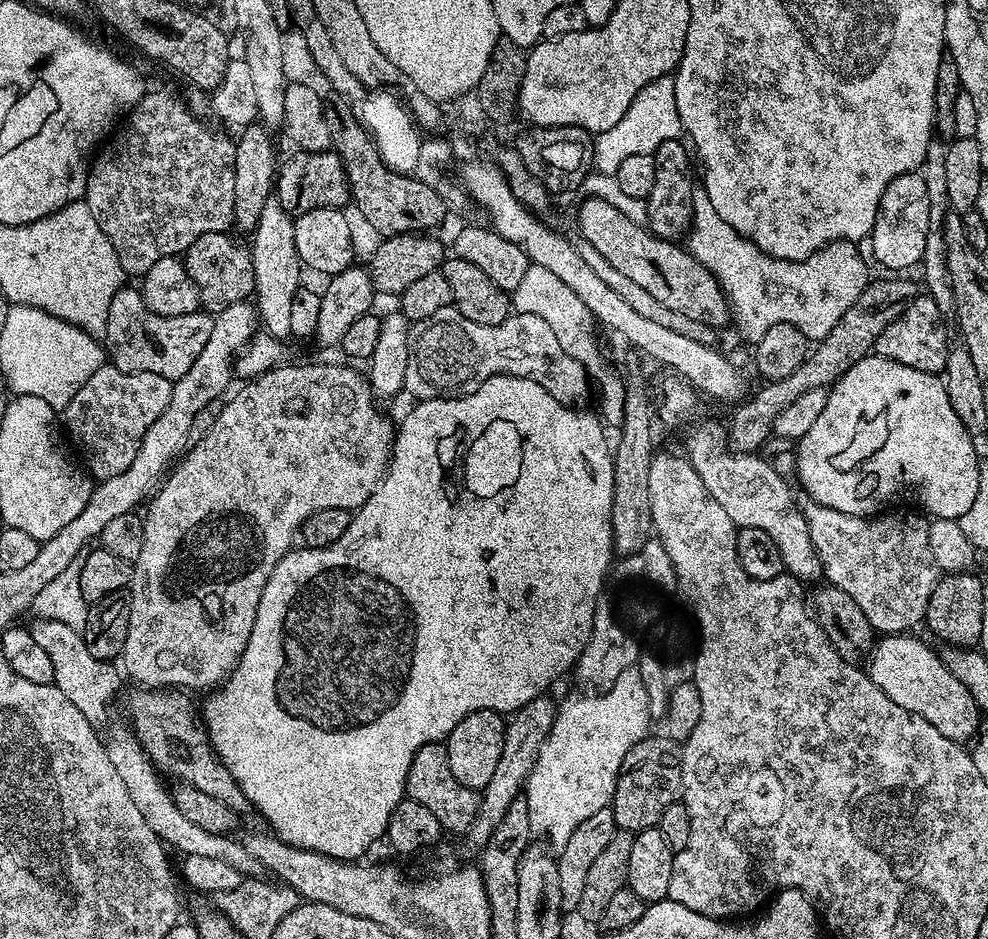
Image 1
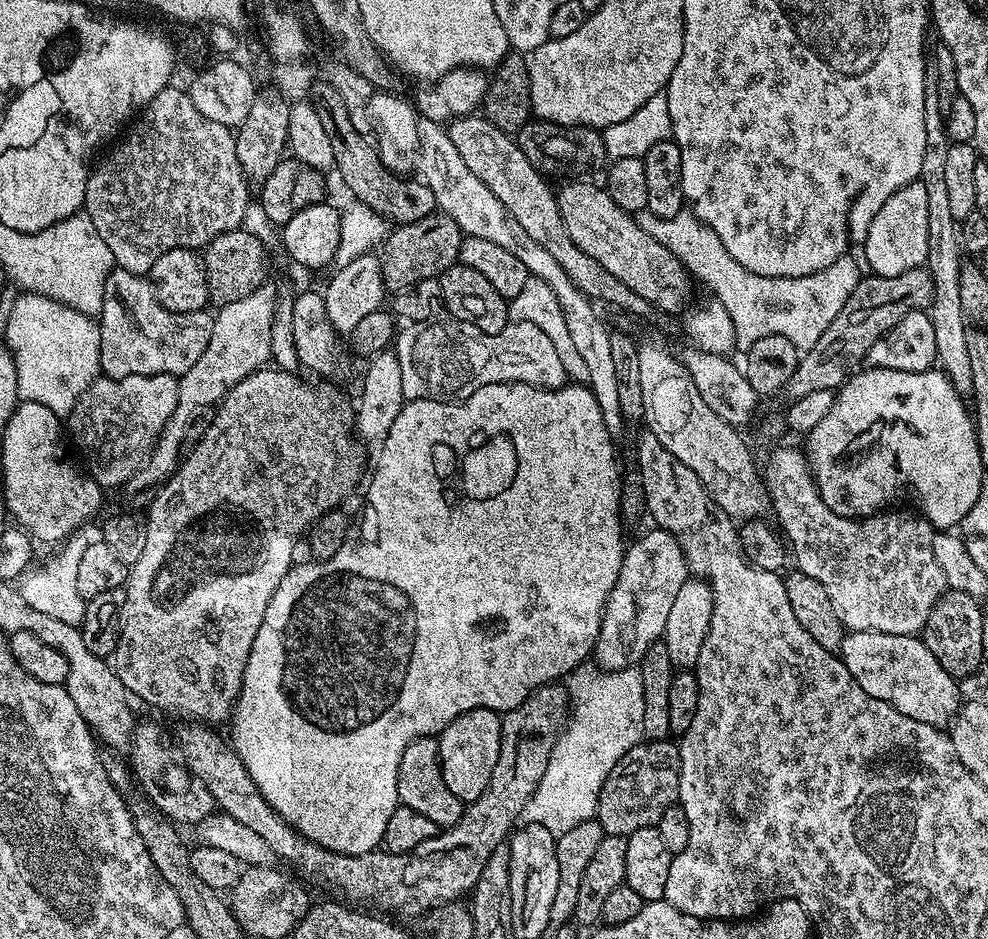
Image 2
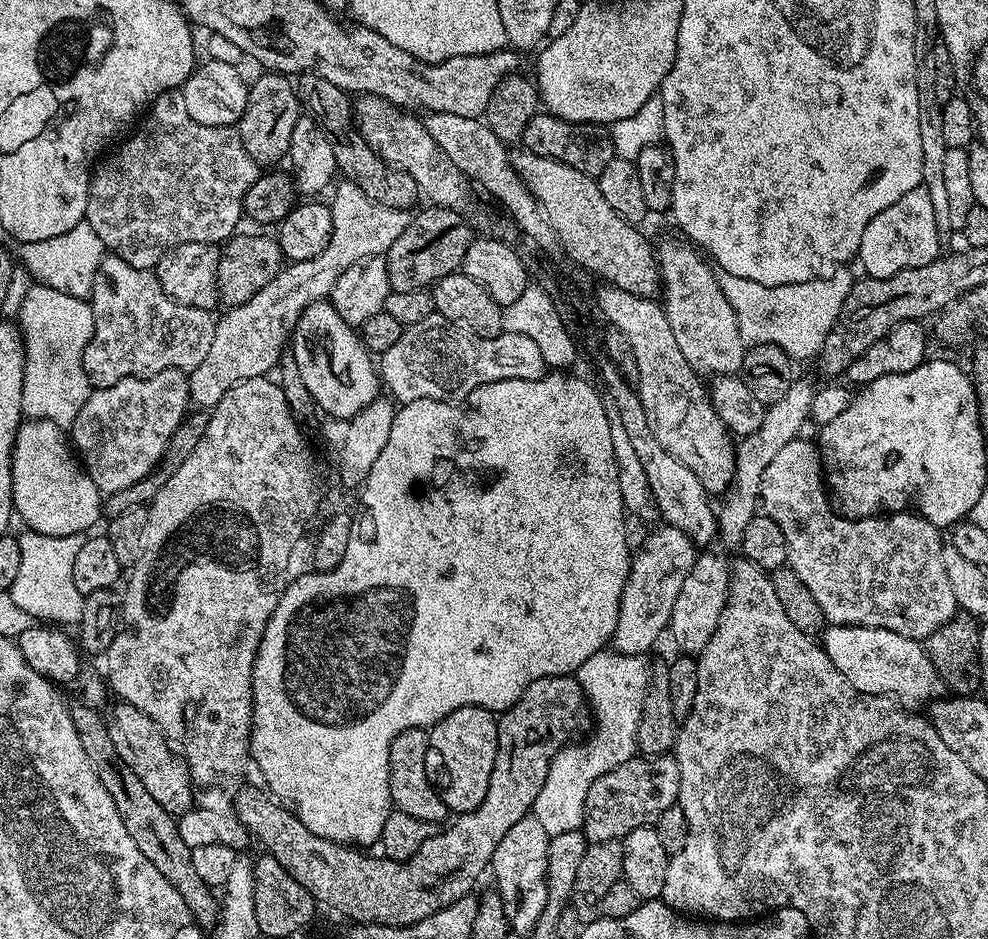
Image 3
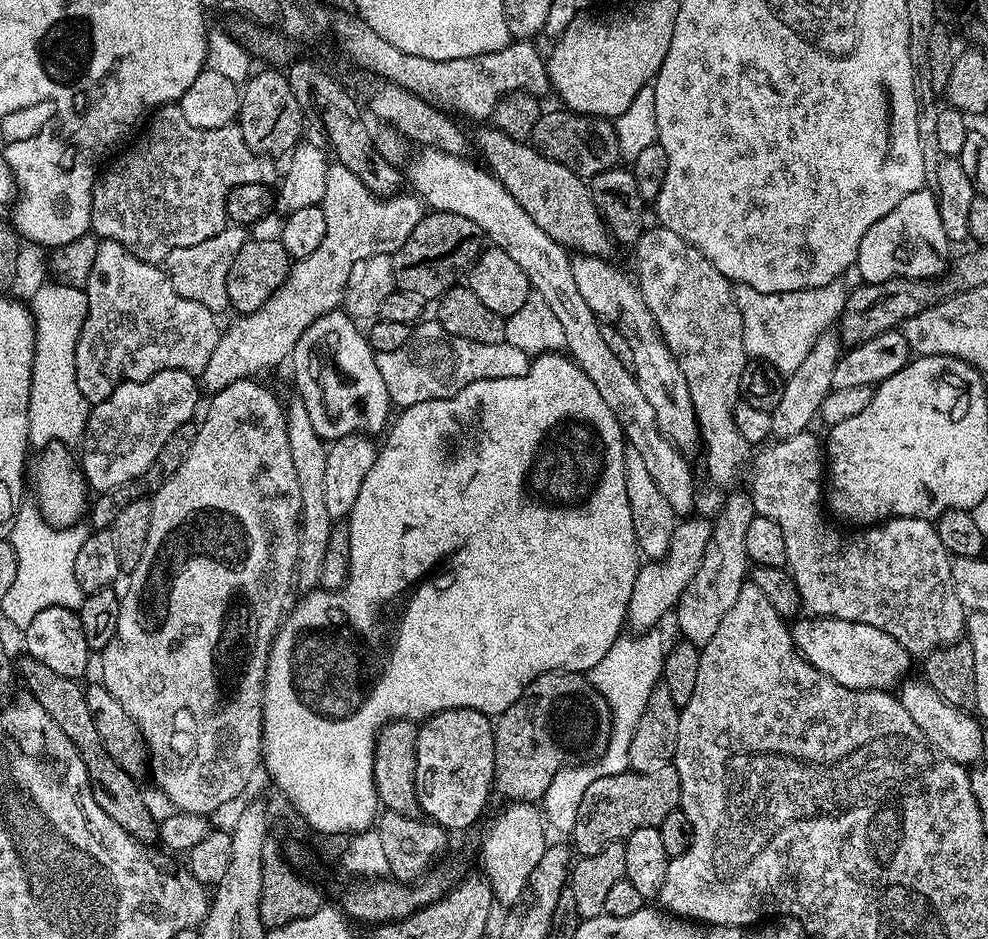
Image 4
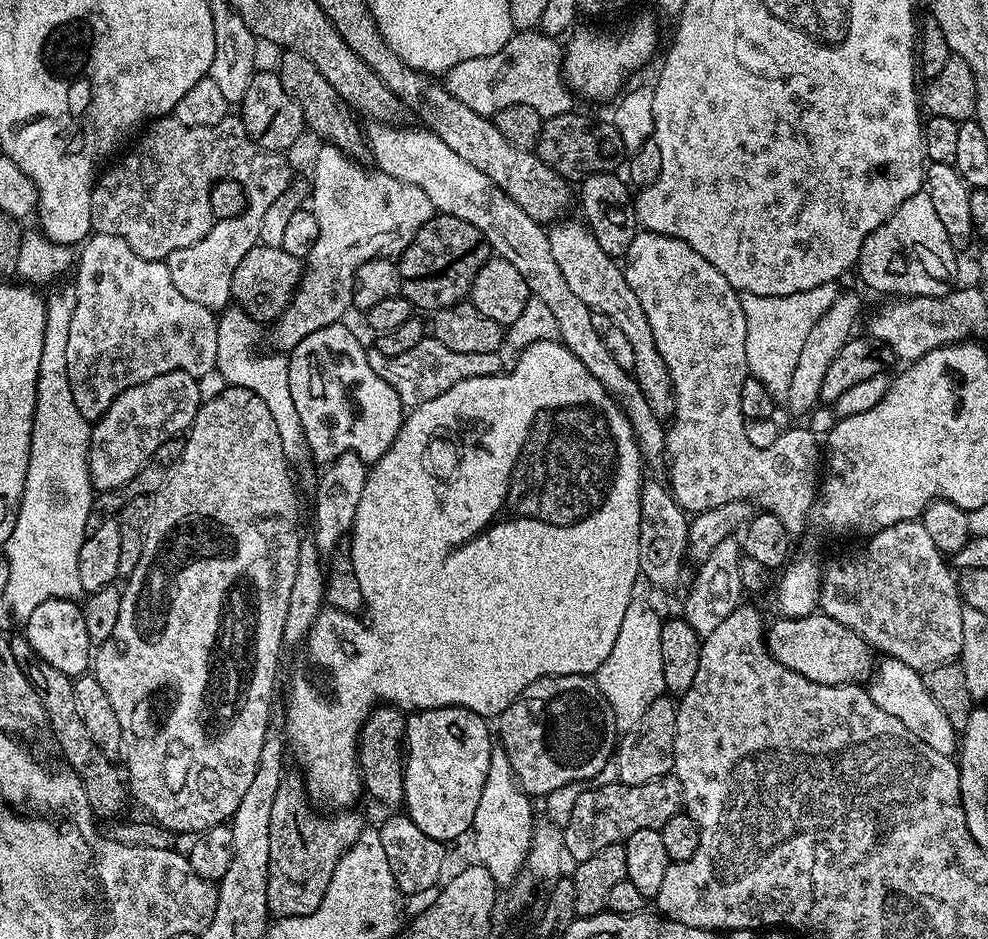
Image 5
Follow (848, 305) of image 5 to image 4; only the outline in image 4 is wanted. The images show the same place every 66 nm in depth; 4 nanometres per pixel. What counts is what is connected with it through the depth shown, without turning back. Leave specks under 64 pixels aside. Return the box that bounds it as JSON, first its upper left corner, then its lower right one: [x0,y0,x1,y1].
[772,330,842,440]

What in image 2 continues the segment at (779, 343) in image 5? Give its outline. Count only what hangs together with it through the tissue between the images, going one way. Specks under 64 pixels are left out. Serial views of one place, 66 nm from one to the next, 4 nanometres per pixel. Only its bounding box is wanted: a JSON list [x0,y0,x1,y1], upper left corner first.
[635,210,862,350]

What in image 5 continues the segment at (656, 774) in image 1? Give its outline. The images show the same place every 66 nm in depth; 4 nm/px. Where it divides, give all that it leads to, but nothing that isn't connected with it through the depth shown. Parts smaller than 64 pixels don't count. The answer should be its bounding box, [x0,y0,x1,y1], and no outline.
[562,774,684,862]

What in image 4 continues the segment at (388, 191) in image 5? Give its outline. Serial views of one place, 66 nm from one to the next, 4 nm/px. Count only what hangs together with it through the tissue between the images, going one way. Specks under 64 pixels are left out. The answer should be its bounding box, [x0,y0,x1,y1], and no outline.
[198,162,426,394]

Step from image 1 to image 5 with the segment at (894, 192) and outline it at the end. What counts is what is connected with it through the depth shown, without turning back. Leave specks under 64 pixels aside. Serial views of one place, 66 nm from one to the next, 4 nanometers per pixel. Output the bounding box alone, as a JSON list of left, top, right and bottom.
[858,191,957,298]

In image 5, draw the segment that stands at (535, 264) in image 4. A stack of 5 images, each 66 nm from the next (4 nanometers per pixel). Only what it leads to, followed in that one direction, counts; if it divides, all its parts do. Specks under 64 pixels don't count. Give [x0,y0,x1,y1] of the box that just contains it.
[366,122,665,466]

